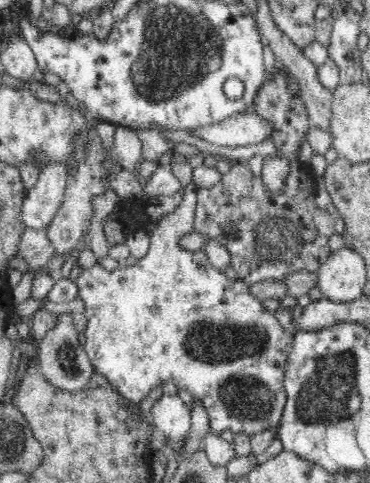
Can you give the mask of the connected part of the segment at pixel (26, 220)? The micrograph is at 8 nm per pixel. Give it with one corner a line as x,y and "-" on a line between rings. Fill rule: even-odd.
50,159
50,164
38,176
38,182
25,193
21,206
21,221
25,228
44,229
52,224
54,216
61,213
64,190
66,190
67,172
72,165
56,163

